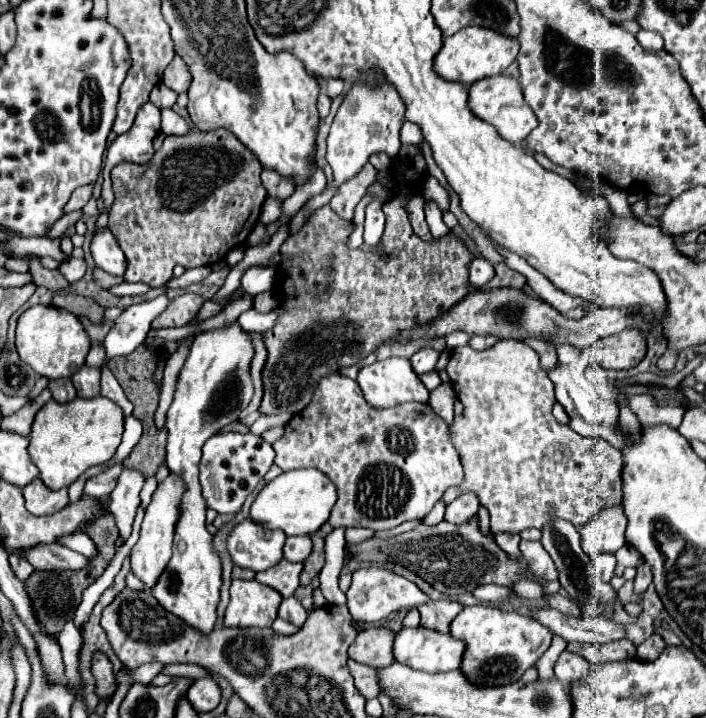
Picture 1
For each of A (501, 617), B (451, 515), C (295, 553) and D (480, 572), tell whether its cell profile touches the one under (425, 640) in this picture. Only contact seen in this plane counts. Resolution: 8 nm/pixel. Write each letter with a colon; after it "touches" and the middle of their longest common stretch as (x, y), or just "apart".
A: touches (464, 647)
B: apart
C: apart
D: apart

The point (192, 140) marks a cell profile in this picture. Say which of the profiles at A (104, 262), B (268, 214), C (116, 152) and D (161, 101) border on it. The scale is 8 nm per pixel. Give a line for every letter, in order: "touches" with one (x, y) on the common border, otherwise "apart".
A: touches (120, 250)
B: touches (261, 208)
C: touches (112, 183)
D: apart

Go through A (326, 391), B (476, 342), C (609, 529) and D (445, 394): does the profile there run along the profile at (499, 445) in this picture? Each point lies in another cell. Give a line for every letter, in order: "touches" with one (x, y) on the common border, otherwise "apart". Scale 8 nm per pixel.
A: touches (459, 459)
B: touches (482, 349)
C: touches (598, 512)
D: touches (454, 391)

